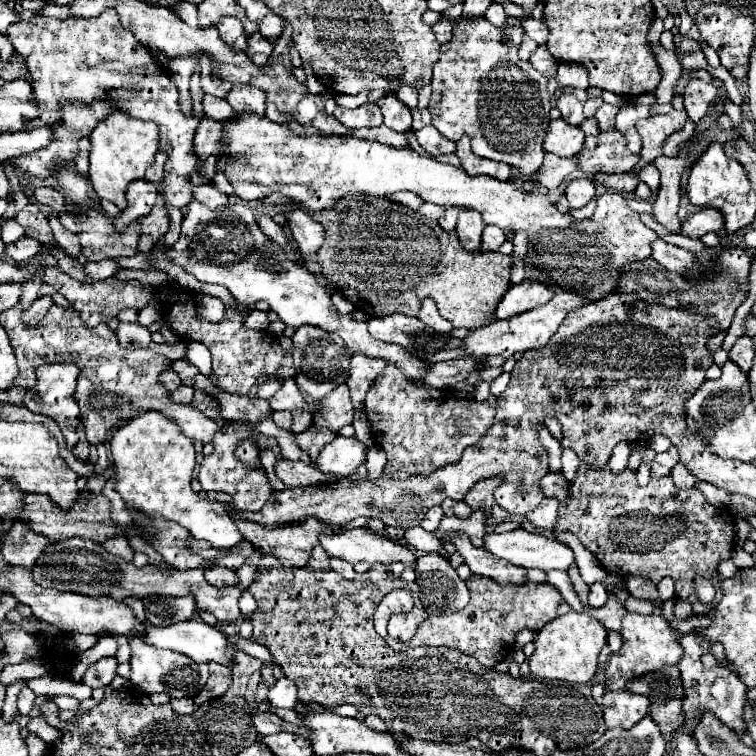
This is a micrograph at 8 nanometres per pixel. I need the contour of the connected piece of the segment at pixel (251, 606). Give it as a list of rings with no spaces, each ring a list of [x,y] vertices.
[[[247,590],[247,594],[241,596],[239,608],[241,608],[241,614],[243,614],[243,616],[251,616],[251,614],[257,610],[257,602],[255,602],[255,598],[251,596],[249,590]]]

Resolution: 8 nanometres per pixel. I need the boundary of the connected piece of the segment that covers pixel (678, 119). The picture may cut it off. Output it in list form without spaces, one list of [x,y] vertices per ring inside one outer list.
[[[671,110],[669,114],[657,114],[649,116],[647,120],[637,122],[639,136],[643,140],[641,158],[643,162],[653,162],[657,156],[661,156],[661,146],[673,132],[681,130],[687,122],[685,110]]]

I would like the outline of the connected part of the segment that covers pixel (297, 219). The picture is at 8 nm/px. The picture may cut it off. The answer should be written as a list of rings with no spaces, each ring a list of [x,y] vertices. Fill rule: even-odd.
[[[287,206],[281,214],[287,218],[287,224],[289,224],[293,238],[299,246],[299,252],[305,260],[303,262],[305,268],[313,274],[321,274],[321,266],[315,260],[315,252],[323,244],[323,234],[325,234],[323,226],[319,222],[315,222],[307,210],[297,208],[297,206]]]

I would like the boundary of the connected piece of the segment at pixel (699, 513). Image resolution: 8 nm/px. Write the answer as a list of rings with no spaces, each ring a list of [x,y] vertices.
[[[581,462],[575,480],[571,484],[573,500],[567,506],[559,506],[559,516],[555,530],[569,530],[573,532],[581,544],[597,556],[597,560],[607,568],[607,572],[617,576],[647,576],[653,584],[657,584],[663,576],[671,576],[675,582],[675,592],[679,598],[695,600],[695,576],[705,576],[713,582],[717,590],[715,604],[721,598],[721,588],[717,586],[717,566],[731,558],[733,542],[735,542],[735,518],[729,508],[719,508],[707,502],[707,498],[701,494],[701,490],[681,490],[673,484],[669,476],[663,478],[651,478],[651,482],[641,488],[637,484],[637,472],[631,468],[625,468],[623,472],[615,474],[609,464],[601,466],[601,470],[593,470],[593,466],[585,466]]]

